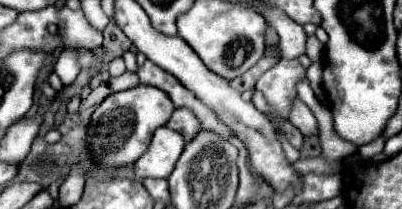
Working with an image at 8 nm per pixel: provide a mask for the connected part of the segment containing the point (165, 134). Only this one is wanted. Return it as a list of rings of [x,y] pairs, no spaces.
[[[162,126],[156,130],[148,152],[134,164],[136,180],[168,178],[184,148],[184,138],[178,132]]]

